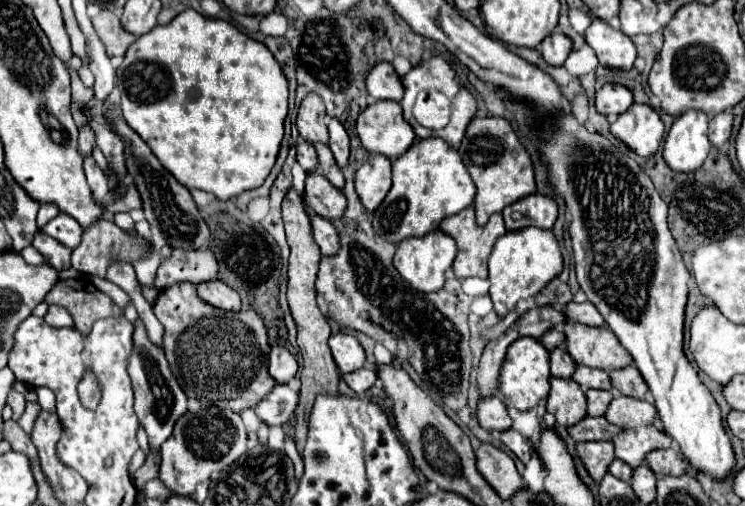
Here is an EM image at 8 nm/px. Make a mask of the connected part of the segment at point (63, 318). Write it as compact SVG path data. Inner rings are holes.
M50 306L48 314L44 316L44 320L54 326L54 328L64 328L64 326L72 326L72 318L66 310L62 310L60 306Z

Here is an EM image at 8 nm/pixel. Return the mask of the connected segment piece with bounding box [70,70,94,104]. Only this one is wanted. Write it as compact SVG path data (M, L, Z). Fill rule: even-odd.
M70 70L70 74L72 74L72 100L74 100L74 102L80 102L80 104L88 104L88 100L94 96L94 92L88 90L88 88L82 84L82 80L78 78L78 72L72 72L72 70Z

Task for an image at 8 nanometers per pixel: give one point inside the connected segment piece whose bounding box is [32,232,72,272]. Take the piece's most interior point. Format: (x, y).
(58, 256)

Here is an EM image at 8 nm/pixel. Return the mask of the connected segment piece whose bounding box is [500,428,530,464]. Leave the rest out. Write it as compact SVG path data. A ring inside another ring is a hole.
M514 428L504 430L504 432L500 434L500 440L502 440L502 444L504 444L506 448L510 448L524 464L530 460L530 446L528 446L528 442L526 442Z

